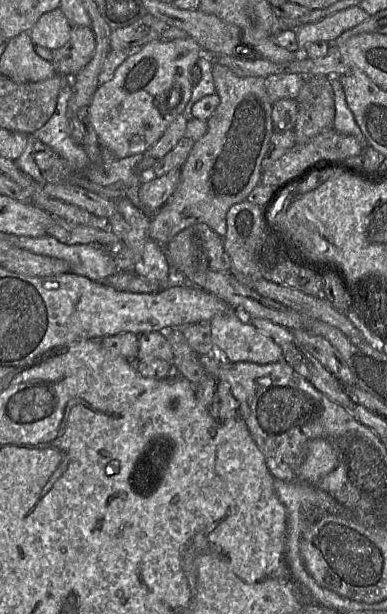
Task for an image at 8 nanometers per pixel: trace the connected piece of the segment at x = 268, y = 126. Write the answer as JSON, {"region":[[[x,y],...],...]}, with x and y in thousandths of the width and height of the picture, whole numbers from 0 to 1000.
{"region":[[[566,103],[550,104],[548,122],[558,153],[568,158],[568,169],[535,195],[535,215],[501,233],[473,267],[455,309],[434,327],[390,352],[385,384],[421,404],[465,376],[512,363],[537,366],[576,388],[587,378],[584,350],[592,340],[636,326],[649,311],[674,296],[674,267],[690,251],[705,218],[705,169],[687,147],[685,127],[615,125]]]}

